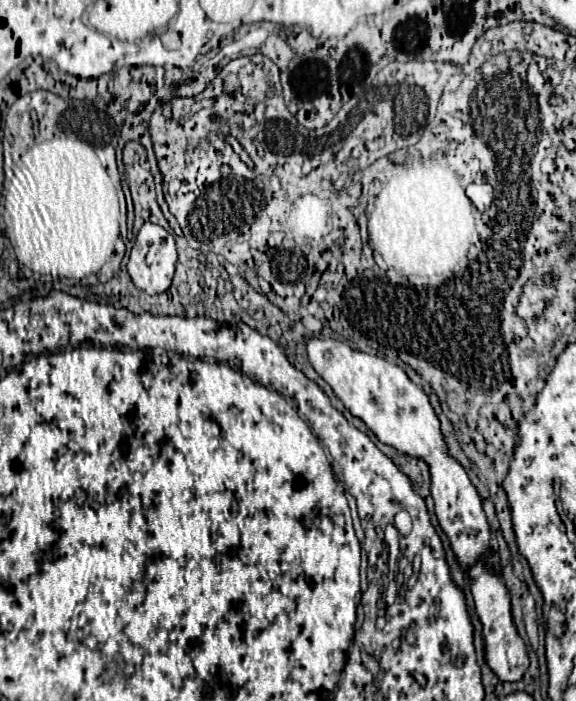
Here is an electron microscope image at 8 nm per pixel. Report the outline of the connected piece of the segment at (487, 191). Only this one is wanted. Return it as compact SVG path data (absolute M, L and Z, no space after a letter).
M478 185L478 187L468 187L468 197L472 199L472 203L478 207L478 209L488 209L488 205L492 203L494 195L492 195L492 189L486 187L486 185Z

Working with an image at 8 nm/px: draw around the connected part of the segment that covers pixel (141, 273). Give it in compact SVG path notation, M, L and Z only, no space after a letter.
M144 223L142 229L136 235L136 243L132 247L130 259L128 259L128 273L132 277L132 283L146 291L148 295L158 295L164 293L174 277L174 265L176 265L176 247L174 247L174 237L164 231L160 225L154 223Z

